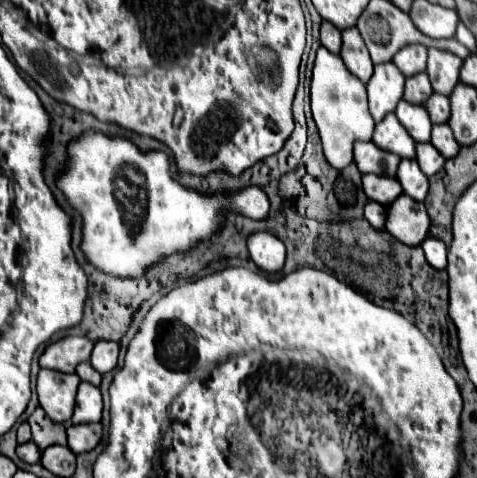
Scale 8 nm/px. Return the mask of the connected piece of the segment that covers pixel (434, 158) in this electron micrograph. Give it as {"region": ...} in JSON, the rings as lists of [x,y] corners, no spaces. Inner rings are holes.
{"region":[[[417,144],[415,148],[417,148],[417,158],[415,160],[419,162],[425,176],[433,176],[443,168],[445,158],[433,148],[433,144]]]}

